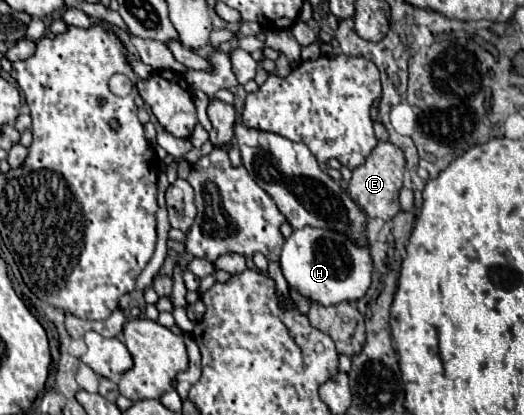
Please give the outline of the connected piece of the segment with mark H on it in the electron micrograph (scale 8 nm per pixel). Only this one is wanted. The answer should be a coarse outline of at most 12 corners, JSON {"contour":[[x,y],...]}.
{"contour":[[305,226],[281,250],[309,302],[357,302],[371,284],[369,244]]}

